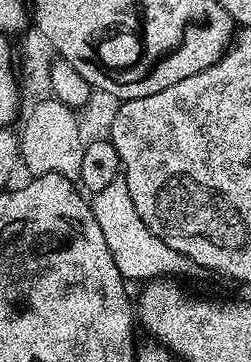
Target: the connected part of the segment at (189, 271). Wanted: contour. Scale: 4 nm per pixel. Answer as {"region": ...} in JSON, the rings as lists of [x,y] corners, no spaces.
{"region":[[[123,179],[109,183],[102,191],[91,194],[90,204],[94,211],[94,219],[98,219],[98,227],[106,239],[106,247],[110,247],[110,256],[114,258],[114,264],[118,266],[118,271],[124,277],[125,282],[147,283],[153,279],[176,279],[179,278],[179,273],[185,273],[188,277],[205,276],[206,271],[201,265],[196,265],[194,259],[174,251],[174,247],[166,247],[166,243],[162,243],[162,239],[158,239],[158,235],[154,235],[150,231],[150,227],[146,227],[146,223],[142,223],[142,215],[138,215],[138,211],[134,211],[130,191]]]}

